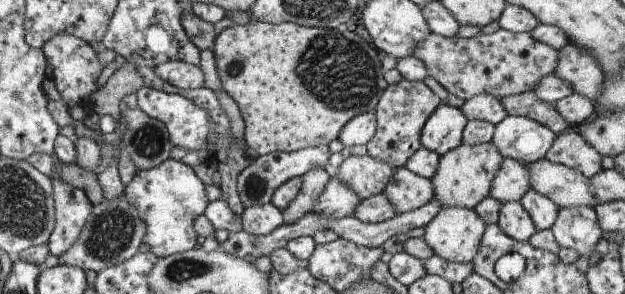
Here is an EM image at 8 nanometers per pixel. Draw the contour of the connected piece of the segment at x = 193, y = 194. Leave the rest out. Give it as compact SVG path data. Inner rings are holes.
M169 159L155 168L138 171L126 186L125 196L145 220L144 243L156 257L168 257L195 248L198 234L194 230L194 220L205 215L209 202L205 185L188 164Z

